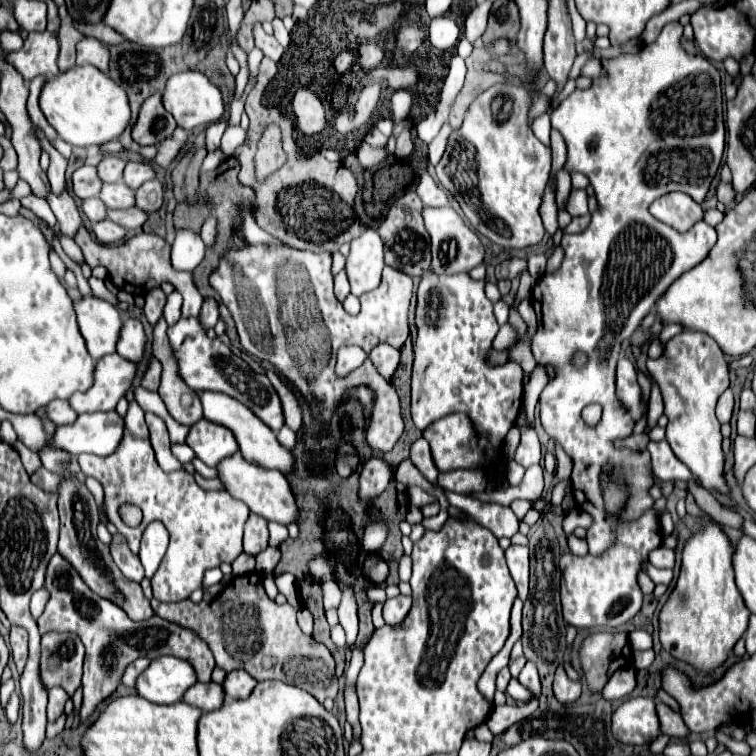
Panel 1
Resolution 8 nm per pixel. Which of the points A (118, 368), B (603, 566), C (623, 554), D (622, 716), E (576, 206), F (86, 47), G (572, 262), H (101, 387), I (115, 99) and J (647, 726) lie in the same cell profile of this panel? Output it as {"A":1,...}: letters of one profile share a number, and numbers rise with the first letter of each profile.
{"A":1,"B":2,"C":2,"D":3,"E":4,"F":5,"G":6,"H":1,"I":7,"J":3}

